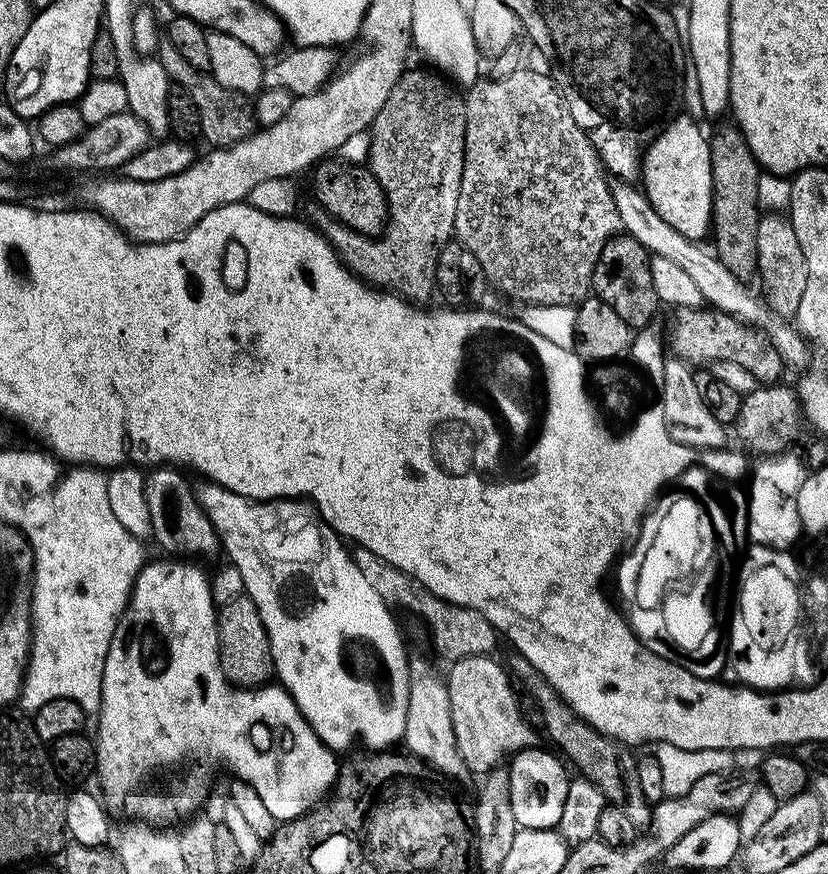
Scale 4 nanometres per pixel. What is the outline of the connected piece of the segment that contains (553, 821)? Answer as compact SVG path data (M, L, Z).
M540 746L524 749L511 757L510 806L514 806L514 818L520 828L555 829L565 805L569 774L564 773L565 765L555 751L543 752Z

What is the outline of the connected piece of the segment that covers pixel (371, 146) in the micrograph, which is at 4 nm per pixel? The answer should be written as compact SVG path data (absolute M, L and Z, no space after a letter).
M409 67L394 82L390 98L378 110L368 138L367 167L380 184L388 203L388 220L383 233L378 236L363 236L331 218L318 224L324 237L332 243L332 249L340 255L341 262L359 276L366 284L403 296L409 302L424 302L437 291L436 267L442 246L453 239L456 227L454 218L458 214L458 194L462 186L464 165L464 135L466 134L466 110L464 96L443 75L424 68Z

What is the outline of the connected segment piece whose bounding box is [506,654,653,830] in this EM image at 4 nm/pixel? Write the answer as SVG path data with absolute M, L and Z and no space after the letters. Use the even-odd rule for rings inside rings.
M512 654L512 657L506 660L506 664L511 675L517 681L520 679L524 683L525 690L532 695L533 702L540 707L540 720L544 723L549 738L556 743L554 745L555 751L562 754L563 759L569 765L572 763L581 777L589 780L592 784L596 784L598 790L605 796L607 803L611 807L622 810L622 814L626 814L626 818L630 818L630 822L634 822L637 830L651 825L653 805L648 802L646 795L642 794L642 787L638 778L637 757L632 756L633 749L621 744L618 740L613 740L612 737L602 734L597 728L587 724L544 681L542 674L538 674L538 670L534 670L534 666L530 666L530 662L526 662L524 656Z

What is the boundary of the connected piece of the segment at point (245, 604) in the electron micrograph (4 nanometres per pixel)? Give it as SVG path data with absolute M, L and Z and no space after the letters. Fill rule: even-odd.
M246 594L234 598L234 602L226 602L226 606L218 609L216 618L218 630L218 654L222 674L233 686L263 686L273 679L272 655L266 630L262 626L262 618L258 614L258 606Z

